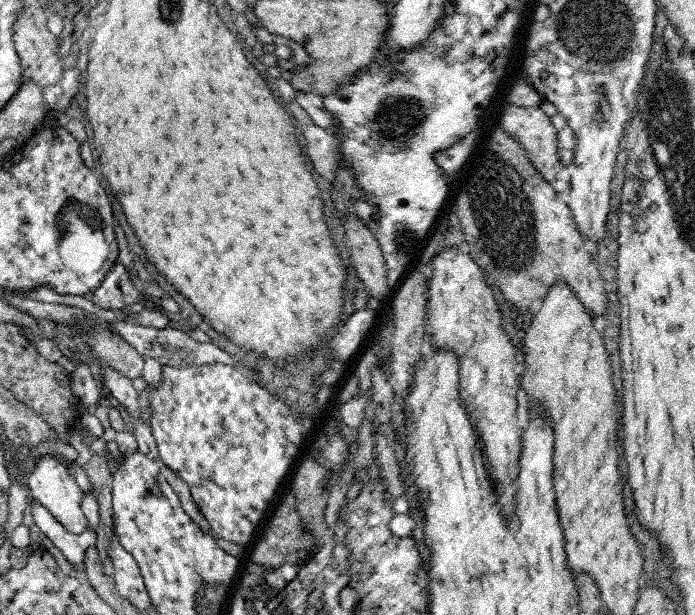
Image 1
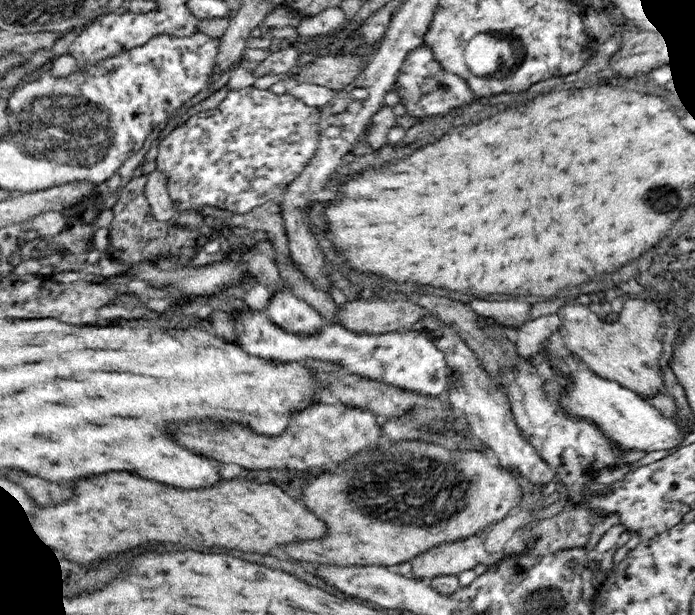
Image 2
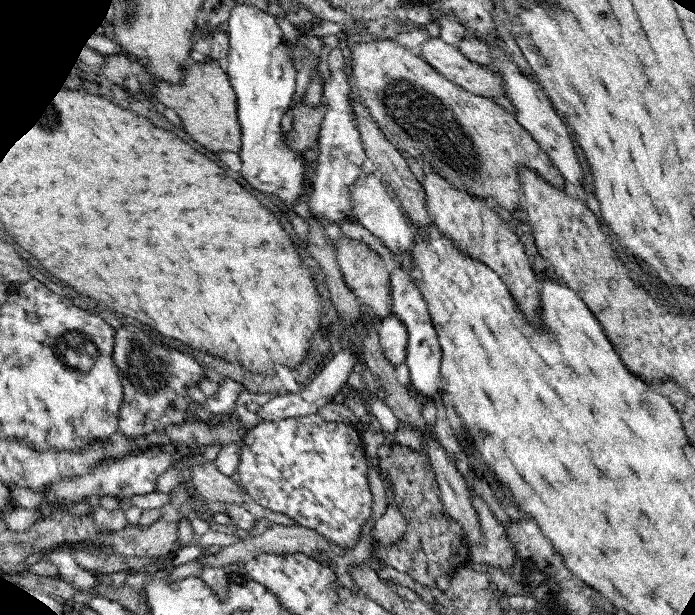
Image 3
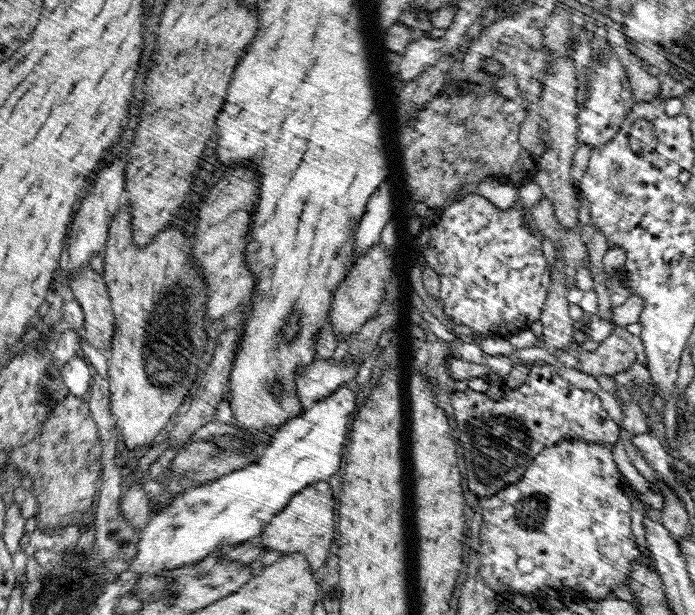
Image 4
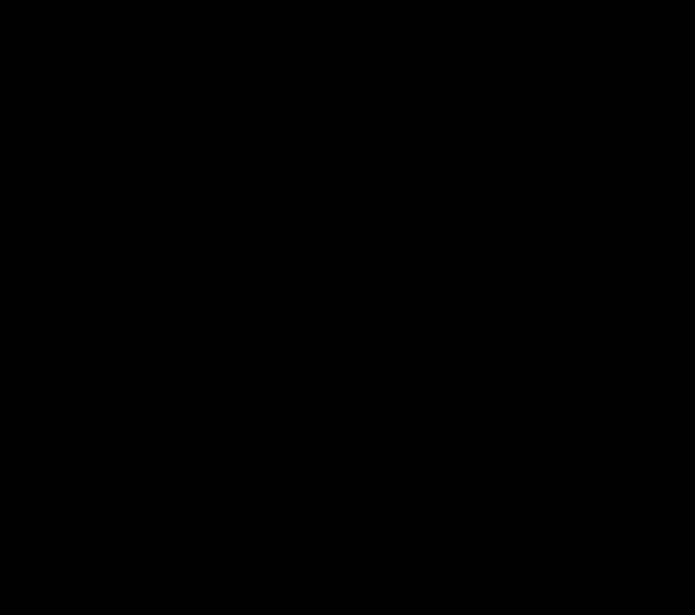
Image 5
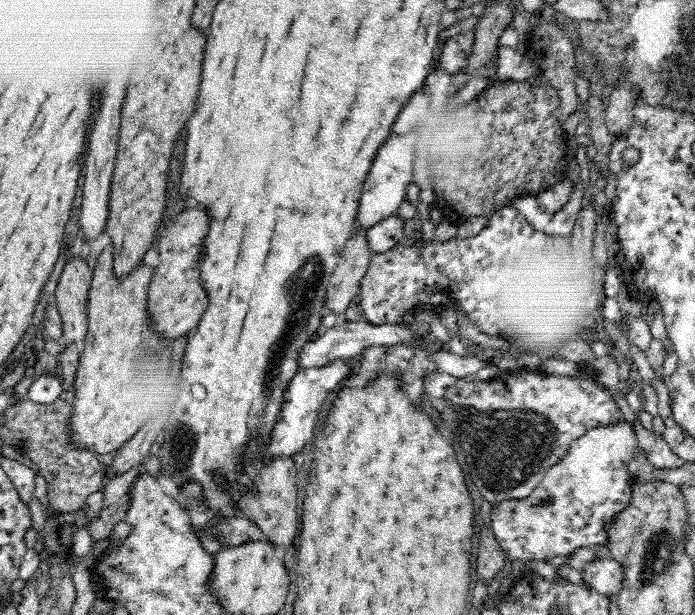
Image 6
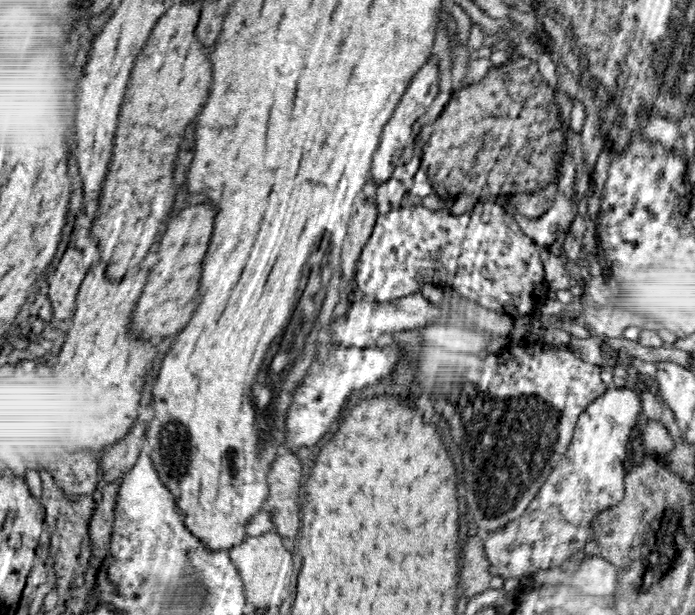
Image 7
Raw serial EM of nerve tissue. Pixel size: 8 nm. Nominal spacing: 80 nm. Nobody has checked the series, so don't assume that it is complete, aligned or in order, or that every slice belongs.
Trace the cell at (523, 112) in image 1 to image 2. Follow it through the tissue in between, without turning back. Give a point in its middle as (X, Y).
(464, 554)

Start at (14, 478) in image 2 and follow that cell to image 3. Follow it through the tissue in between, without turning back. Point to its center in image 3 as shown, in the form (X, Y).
(688, 407)

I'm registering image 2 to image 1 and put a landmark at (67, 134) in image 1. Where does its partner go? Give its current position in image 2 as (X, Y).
(590, 59)

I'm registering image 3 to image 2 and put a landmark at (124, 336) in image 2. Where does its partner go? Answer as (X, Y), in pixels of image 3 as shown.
(512, 458)

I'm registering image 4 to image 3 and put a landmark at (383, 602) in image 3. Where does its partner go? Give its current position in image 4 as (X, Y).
(565, 139)

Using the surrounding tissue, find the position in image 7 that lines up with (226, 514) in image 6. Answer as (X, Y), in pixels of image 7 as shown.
(231, 511)

